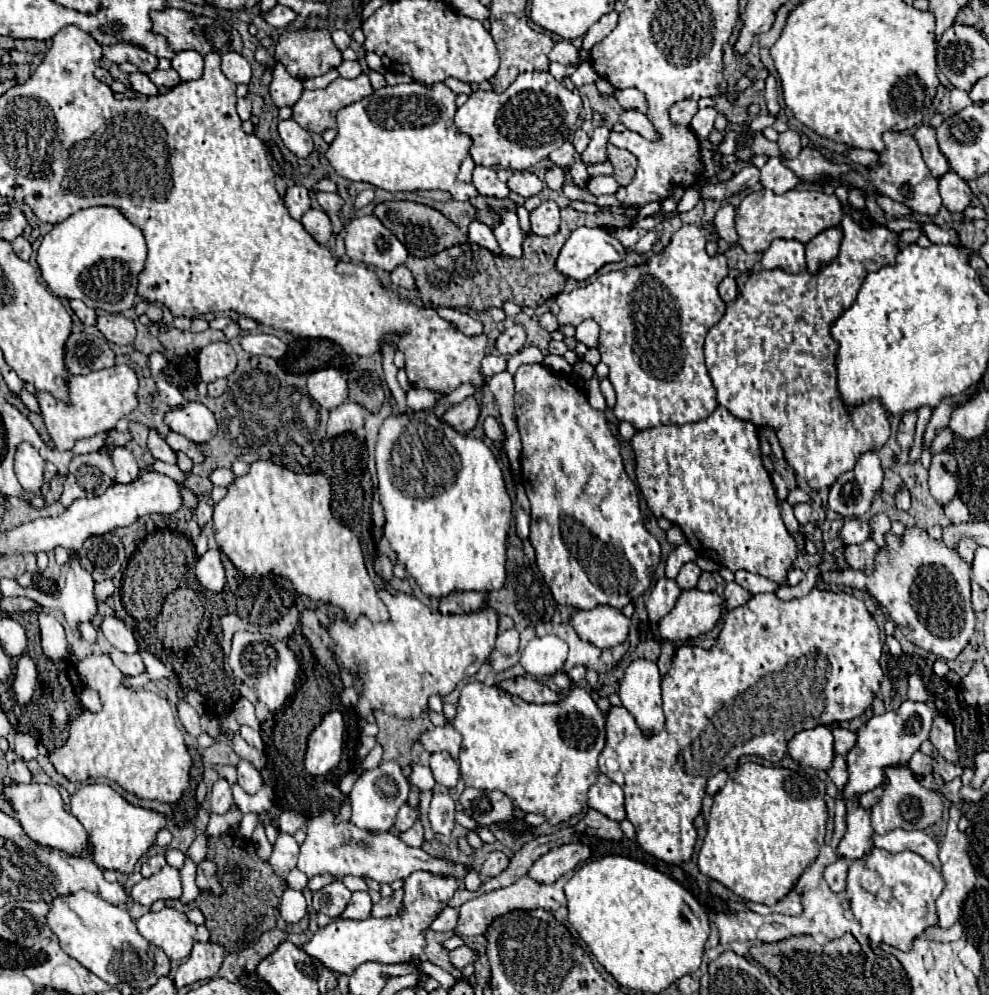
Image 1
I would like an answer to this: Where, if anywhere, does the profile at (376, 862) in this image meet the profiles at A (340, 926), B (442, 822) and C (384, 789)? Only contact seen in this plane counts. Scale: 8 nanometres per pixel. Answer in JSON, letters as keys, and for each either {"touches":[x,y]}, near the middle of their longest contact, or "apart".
{"A":{"touches":[433,873]},"B":"apart","C":{"touches":[370,830]}}

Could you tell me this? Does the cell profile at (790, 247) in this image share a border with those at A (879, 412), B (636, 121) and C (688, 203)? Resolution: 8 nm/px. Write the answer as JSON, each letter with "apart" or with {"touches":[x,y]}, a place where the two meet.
{"A":{"touches":[783,270]},"B":"apart","C":"apart"}

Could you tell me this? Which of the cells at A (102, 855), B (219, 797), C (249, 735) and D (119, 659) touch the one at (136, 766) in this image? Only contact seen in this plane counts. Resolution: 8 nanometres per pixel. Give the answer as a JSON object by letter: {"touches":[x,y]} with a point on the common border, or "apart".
{"A":{"touches":[93,781]},"B":"apart","C":"apart","D":{"touches":[115,665]}}

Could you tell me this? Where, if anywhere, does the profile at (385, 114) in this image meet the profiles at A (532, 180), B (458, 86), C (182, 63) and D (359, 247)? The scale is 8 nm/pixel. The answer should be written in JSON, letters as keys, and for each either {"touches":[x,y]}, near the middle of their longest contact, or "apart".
{"A":"apart","B":{"touches":[449,88]},"C":"apart","D":"apart"}

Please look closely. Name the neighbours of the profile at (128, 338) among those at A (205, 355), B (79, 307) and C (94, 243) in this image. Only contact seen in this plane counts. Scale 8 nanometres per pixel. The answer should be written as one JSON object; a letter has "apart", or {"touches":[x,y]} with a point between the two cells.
{"A":"apart","B":{"touches":[96,319]},"C":{"touches":[109,312]}}

